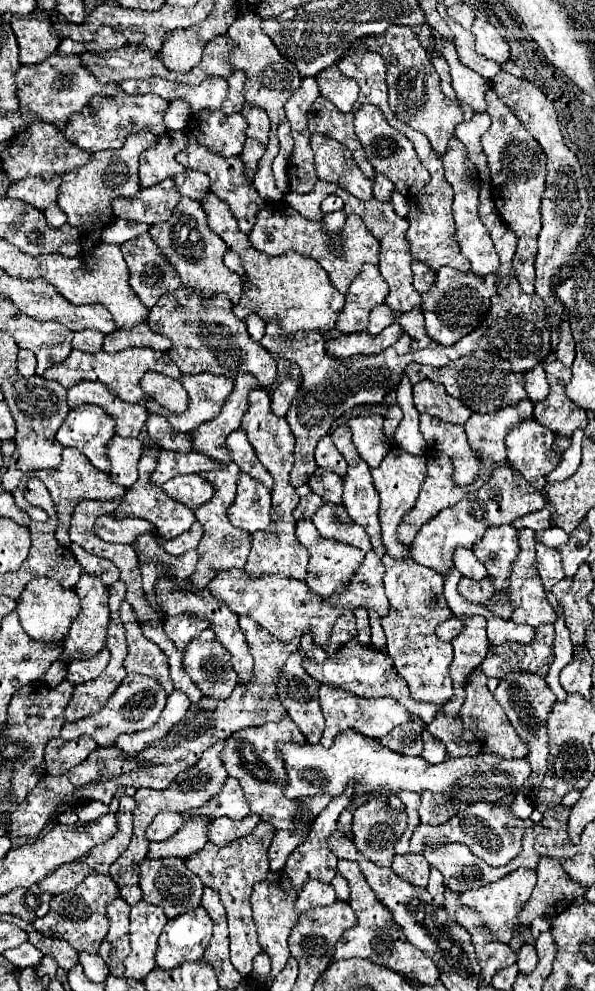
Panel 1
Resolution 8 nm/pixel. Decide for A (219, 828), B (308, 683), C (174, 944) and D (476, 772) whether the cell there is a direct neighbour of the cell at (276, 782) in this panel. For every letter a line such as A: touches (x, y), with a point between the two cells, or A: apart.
A: touches (258, 814)
B: touches (297, 727)
C: apart
D: touches (285, 766)

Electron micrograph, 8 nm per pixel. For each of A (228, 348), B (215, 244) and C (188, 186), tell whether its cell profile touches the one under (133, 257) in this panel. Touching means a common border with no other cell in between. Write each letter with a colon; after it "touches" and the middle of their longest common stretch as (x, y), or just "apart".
A: touches (164, 295)
B: touches (165, 256)
C: apart

